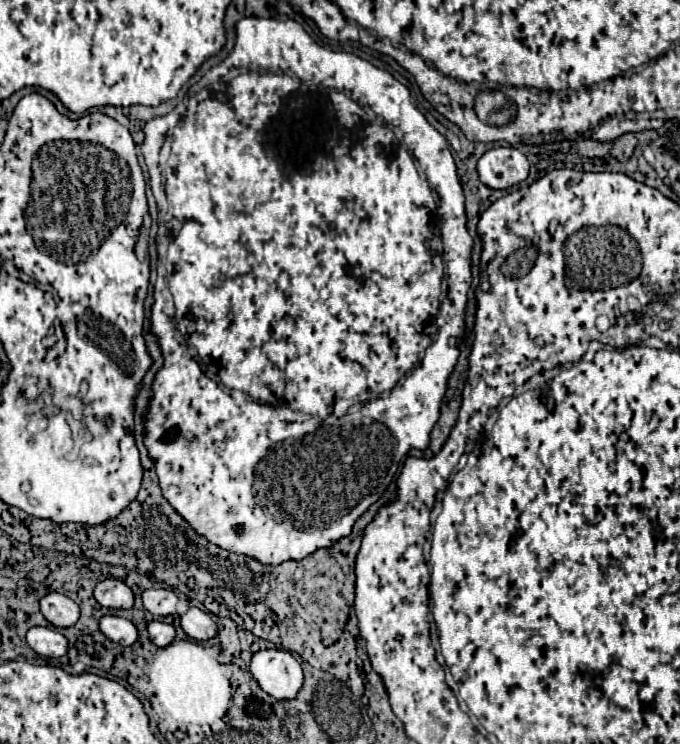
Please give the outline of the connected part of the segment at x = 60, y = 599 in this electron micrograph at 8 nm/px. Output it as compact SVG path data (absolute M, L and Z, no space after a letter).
M52 592L46 594L40 600L40 612L44 614L44 618L56 626L56 628L68 628L74 626L78 616L80 616L80 608L76 602L72 602L68 596Z

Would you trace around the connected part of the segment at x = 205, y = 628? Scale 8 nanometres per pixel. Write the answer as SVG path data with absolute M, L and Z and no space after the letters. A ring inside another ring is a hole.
M188 608L188 612L180 616L180 626L192 640L198 640L198 642L210 640L216 636L214 620L200 608Z

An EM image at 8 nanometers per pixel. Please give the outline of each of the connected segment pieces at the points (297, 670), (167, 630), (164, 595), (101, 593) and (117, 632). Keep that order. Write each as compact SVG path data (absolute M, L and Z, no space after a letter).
M278 648L254 652L250 658L250 674L266 694L278 700L296 698L304 682L304 674L296 658Z
M150 620L146 624L148 636L156 646L168 646L176 638L176 630L172 624L164 624L160 620Z
M150 588L142 592L142 604L154 616L176 614L176 602L178 602L178 596L166 588L160 588L160 590Z
M106 578L98 582L94 588L94 598L98 600L98 604L106 608L132 608L134 606L132 590L116 578Z
M102 616L98 626L100 626L100 632L108 640L118 642L122 646L132 646L136 642L136 638L138 638L136 626L130 620L124 620L120 616Z

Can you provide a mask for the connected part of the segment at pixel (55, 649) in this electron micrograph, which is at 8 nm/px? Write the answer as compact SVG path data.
M32 626L26 632L26 642L40 656L60 658L68 652L68 640L60 632L42 626Z

